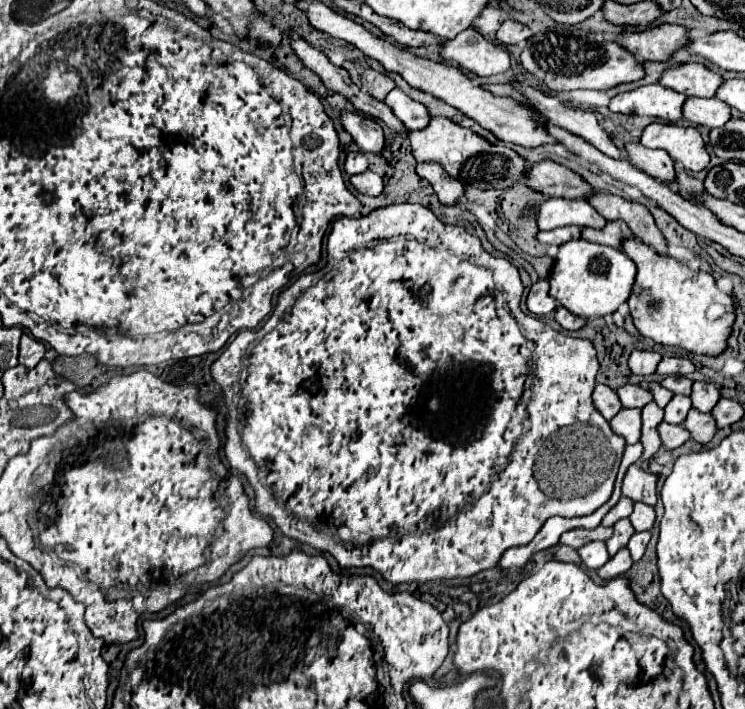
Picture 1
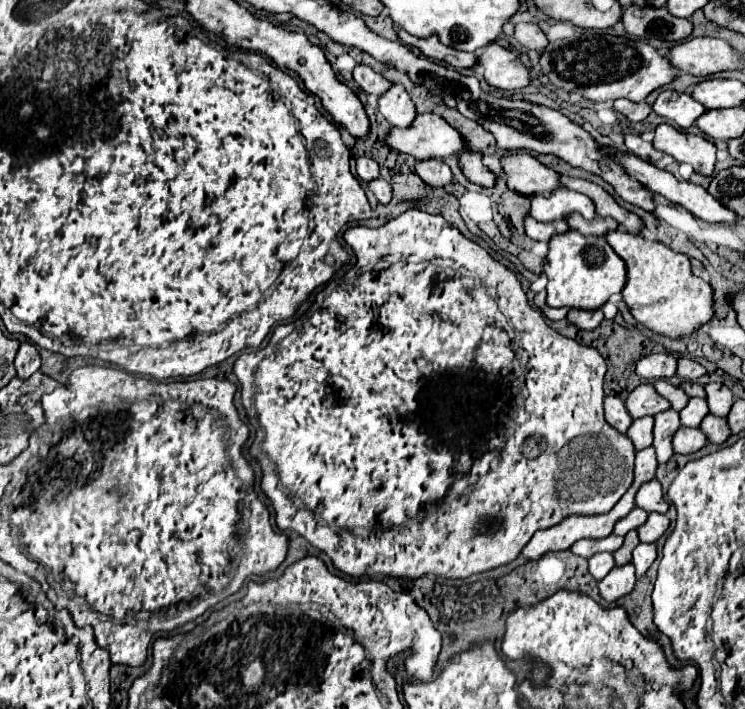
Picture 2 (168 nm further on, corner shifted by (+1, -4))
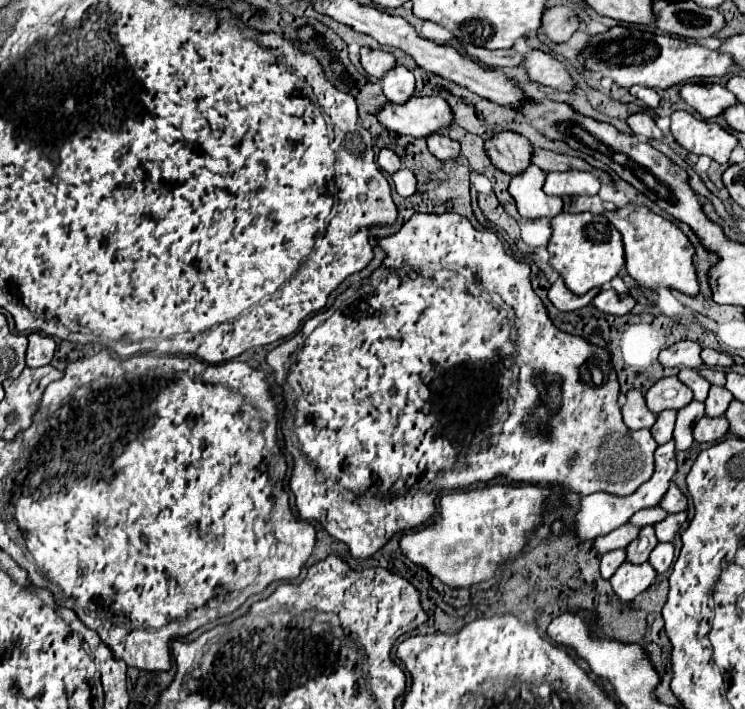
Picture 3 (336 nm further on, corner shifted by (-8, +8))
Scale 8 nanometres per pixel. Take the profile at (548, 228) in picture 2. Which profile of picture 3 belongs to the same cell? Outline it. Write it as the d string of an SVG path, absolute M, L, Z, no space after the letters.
M530 164L522 174L510 180L508 192L516 200L522 218L554 218L562 212L562 198L542 192L544 178L546 174L536 164Z

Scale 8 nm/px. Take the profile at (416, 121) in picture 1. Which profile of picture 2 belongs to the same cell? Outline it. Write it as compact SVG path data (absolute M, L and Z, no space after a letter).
M395 84L383 96L379 96L379 112L395 128L407 128L415 120L415 104L401 84Z

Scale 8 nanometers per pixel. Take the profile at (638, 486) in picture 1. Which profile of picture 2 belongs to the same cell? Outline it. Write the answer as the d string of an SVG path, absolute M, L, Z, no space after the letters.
M649 480L639 488L639 492L635 496L635 504L639 508L643 508L645 512L665 514L669 510L669 504L667 504L663 490L661 490L661 484L657 480Z

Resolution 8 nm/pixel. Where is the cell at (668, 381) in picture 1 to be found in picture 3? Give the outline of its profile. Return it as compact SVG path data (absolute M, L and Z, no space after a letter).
M704 366L704 368L700 368L698 372L700 372L710 384L714 384L714 386L724 386L724 384L726 384L726 372L722 372L722 370Z

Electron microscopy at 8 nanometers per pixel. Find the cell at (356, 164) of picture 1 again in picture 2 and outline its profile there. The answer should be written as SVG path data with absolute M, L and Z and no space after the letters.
M361 156L361 158L357 158L357 174L365 182L375 180L375 178L379 178L379 166L377 166L375 160L371 160L367 156Z

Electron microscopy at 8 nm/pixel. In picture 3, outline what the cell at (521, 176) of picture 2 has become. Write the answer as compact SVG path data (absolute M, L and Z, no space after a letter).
M508 130L486 140L484 150L498 170L512 176L524 172L532 158L532 144L524 136Z

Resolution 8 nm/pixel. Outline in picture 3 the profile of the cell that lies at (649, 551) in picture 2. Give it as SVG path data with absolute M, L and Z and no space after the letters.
M656 544L656 548L652 550L648 562L650 566L658 572L658 574L664 574L670 566L672 566L672 560L674 560L674 546L672 544Z

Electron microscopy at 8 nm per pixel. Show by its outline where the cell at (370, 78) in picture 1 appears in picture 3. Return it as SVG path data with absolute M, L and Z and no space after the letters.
M360 48L360 64L362 68L376 78L382 78L388 70L394 68L396 60L386 50L372 50L372 48Z

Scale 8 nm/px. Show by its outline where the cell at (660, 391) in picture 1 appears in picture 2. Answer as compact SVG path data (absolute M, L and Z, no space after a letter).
M657 380L657 382L653 382L653 386L655 386L655 390L657 390L665 400L669 400L669 404L671 404L673 410L683 410L683 408L685 408L685 404L687 404L689 398L685 396L685 392L683 392L681 388L673 386L673 384L667 382L667 380Z

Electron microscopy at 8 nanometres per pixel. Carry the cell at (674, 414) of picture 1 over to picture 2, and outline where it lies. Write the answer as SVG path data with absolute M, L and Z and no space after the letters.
M691 398L687 402L687 406L679 412L681 418L681 426L689 426L689 428L697 428L701 424L701 420L709 414L707 402L705 398Z

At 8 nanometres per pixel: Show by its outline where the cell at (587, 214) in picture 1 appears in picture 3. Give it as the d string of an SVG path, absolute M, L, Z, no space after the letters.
M568 170L568 172L548 172L544 182L544 192L554 196L594 196L600 190L600 180L592 172Z

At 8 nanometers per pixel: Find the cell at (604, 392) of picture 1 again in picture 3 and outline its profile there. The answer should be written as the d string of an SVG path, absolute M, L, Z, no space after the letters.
M630 390L626 394L628 402L622 408L622 416L624 416L624 424L630 430L640 430L640 428L652 428L652 424L656 422L656 414L648 410L648 406L644 404L644 394L640 390Z

